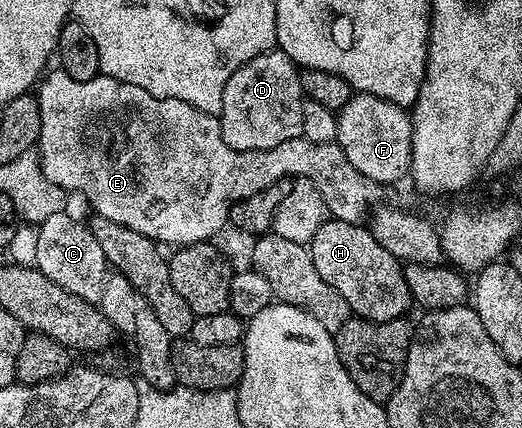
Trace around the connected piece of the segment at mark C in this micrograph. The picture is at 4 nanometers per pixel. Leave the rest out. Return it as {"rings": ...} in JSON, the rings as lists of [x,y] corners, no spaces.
{"rings":[[[68,212],[55,214],[39,223],[36,231],[38,256],[35,267],[42,272],[42,276],[46,276],[46,280],[54,280],[58,288],[96,304],[102,296],[102,288],[110,273],[110,267],[98,240],[94,240],[94,232],[90,232],[90,228],[83,221],[79,222],[70,215]]]}

